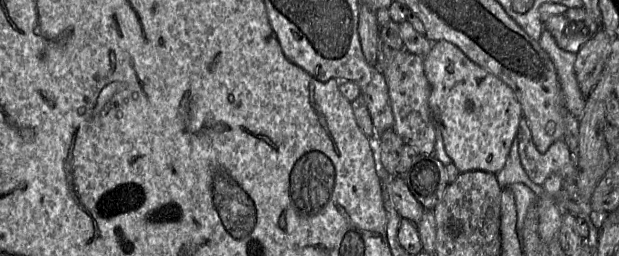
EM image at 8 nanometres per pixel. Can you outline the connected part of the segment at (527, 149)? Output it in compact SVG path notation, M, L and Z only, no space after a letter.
M524 117L520 119L516 138L521 164L535 184L543 186L545 180L554 173L560 174L564 181L568 177L575 177L576 159L563 139L555 141L545 153L538 152Z

